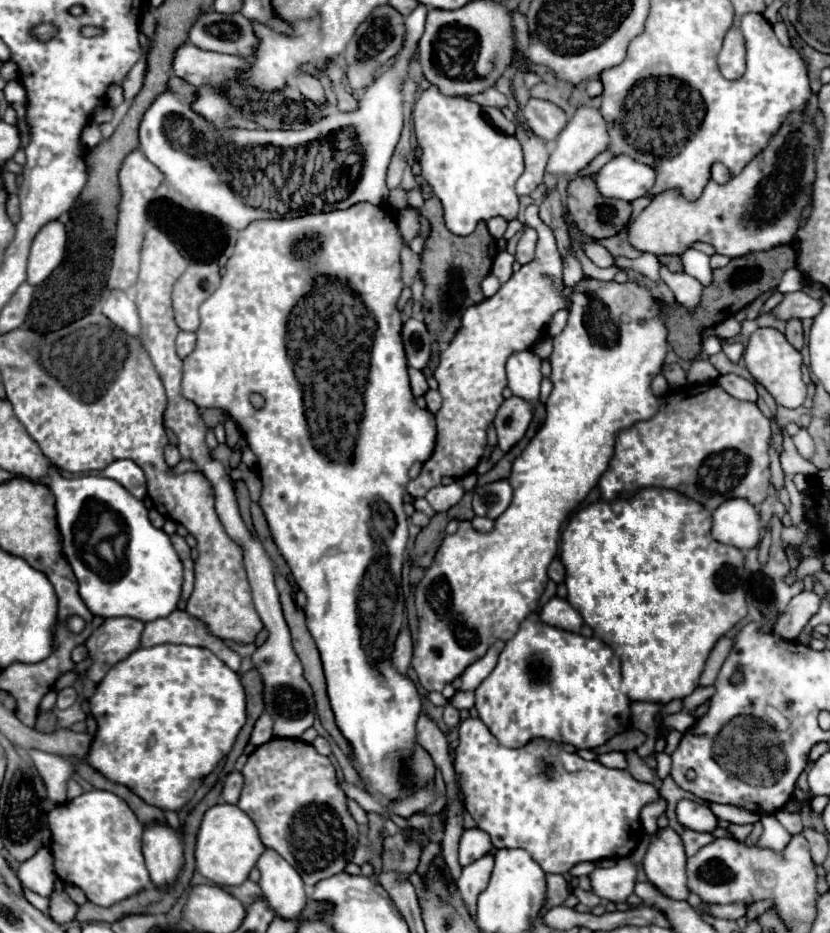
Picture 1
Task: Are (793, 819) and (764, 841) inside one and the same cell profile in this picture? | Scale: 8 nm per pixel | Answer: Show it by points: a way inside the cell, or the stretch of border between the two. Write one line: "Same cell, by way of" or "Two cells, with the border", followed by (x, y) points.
Two cells, with the border (775, 814), (777, 820), (782, 824), (782, 826), (784, 826), (784, 828), (786, 828), (787, 832), (790, 832), (790, 834), (792, 834), (793, 836)

